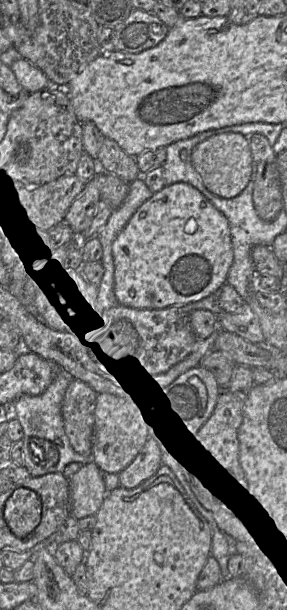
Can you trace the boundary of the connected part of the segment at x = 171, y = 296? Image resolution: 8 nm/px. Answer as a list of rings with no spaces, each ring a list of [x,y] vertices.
[[[184,182],[166,185],[136,210],[113,241],[112,255],[116,299],[137,309],[163,309],[217,293],[227,282],[234,259],[228,219],[197,188]]]

